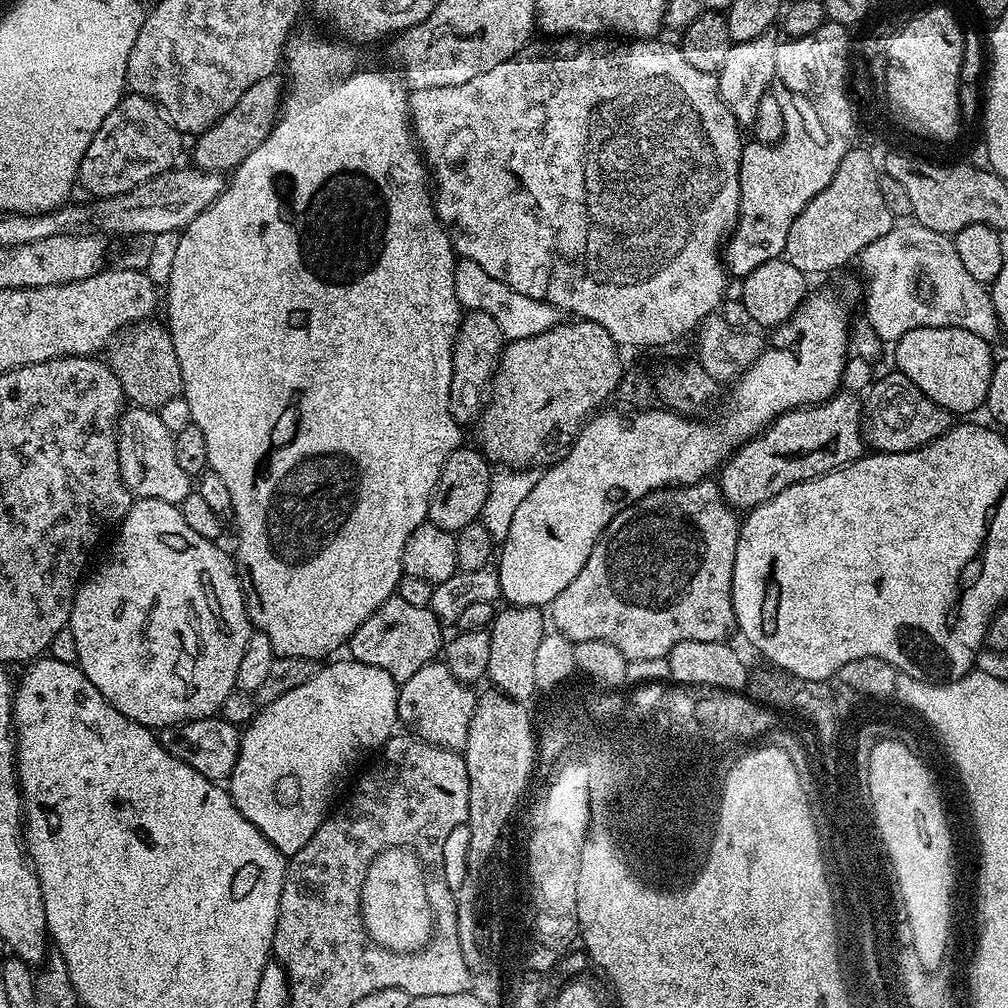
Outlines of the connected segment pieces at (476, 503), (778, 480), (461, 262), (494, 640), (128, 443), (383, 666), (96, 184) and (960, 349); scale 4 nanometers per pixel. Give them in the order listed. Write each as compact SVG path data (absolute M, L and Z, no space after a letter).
M479 447L455 448L450 458L446 458L442 474L438 474L438 482L428 503L427 523L455 534L471 523L479 521L482 506L486 506L486 494L490 494L493 471L493 465Z
M843 390L820 404L784 412L760 435L740 445L724 461L718 472L718 483L725 504L733 510L751 510L790 486L824 476L859 460L866 452L864 436L860 433L861 419L861 401L853 393Z
M463 258L457 259L454 270L454 290L458 294L461 309L490 314L490 318L498 322L498 330L502 330L505 341L508 342L522 338L534 338L538 334L550 331L562 320L559 308L547 304L544 300L535 300L526 294L518 294L518 290L506 286L506 282L498 278L490 278L490 274L486 274L486 270L478 266L478 262L470 262Z
M504 606L493 615L490 627L490 666L487 679L493 680L495 687L511 700L528 702L538 689L534 682L534 661L538 654L538 642L546 635L546 616L538 608L517 608Z
M125 407L116 425L118 466L122 482L133 497L145 500L161 500L179 506L194 491L194 480L178 466L178 454L174 454L174 433L162 426L159 411L150 408Z
M394 594L381 608L374 610L374 614L370 614L370 618L366 618L366 622L358 626L358 630L354 630L346 648L347 651L352 651L349 652L351 659L366 666L378 666L378 670L386 670L386 674L402 682L441 655L440 631L441 622L431 607L410 606Z
M126 94L120 99L118 106L114 106L114 110L110 110L110 114L106 114L106 118L102 122L102 126L98 126L90 146L86 146L86 154L80 163L79 187L81 189L84 187L89 192L87 195L92 198L126 194L126 190L134 190L134 186L142 186L142 182L173 167L177 163L176 155L180 152L180 140L182 140L181 132L176 129L176 125L164 115L153 100L148 100L144 96Z
M919 328L902 334L902 338L895 341L895 367L938 407L950 414L972 412L988 398L994 363L992 347L989 341L978 338L978 334L970 334L970 330Z

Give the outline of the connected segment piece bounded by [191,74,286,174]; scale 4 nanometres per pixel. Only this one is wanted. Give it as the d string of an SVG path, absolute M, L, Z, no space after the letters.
M273 74L254 82L238 102L214 126L195 137L196 145L192 148L191 163L203 172L231 173L254 150L254 146L262 146L266 134L276 125L276 118L280 115L286 84L279 75Z

